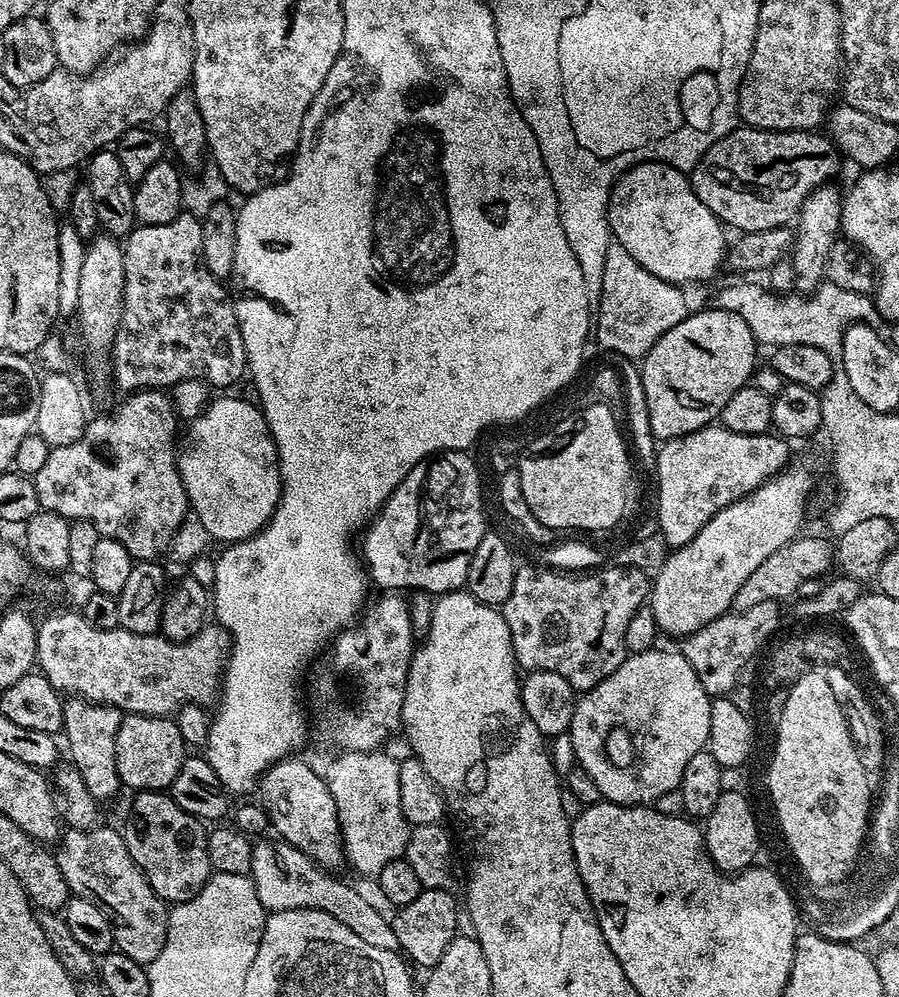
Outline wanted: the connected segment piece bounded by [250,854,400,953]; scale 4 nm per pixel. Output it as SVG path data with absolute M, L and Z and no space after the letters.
M256 854L252 857L250 879L256 885L256 893L266 910L285 912L291 908L317 908L319 912L329 912L334 919L342 922L342 926L346 926L346 930L354 930L362 942L378 946L381 950L400 952L391 919L387 915L384 917L358 889L351 888L336 874L317 866L309 856L288 855L292 856Z

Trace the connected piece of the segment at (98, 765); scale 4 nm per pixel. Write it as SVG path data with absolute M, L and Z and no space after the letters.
M73 696L64 700L62 736L68 739L68 752L72 755L71 763L97 802L110 799L122 788L116 765L116 739L118 726L124 718L125 713L119 708L95 704L94 701L85 700L82 696Z

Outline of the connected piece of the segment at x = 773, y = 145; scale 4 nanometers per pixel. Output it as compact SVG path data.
M737 126L722 137L696 163L690 173L694 194L716 215L721 224L737 233L761 232L791 225L797 219L802 202L821 184L827 184L840 168L841 153L827 135L816 130L768 132L764 128Z

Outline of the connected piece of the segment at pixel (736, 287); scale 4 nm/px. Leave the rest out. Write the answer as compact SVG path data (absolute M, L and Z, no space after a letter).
M740 282L738 284L732 284L730 286L724 287L717 294L716 300L714 300L714 304L715 304L715 307L724 309L728 313L738 314L738 316L742 318L744 322L746 322L747 326L749 326L751 332L754 334L757 340L757 343L759 345L764 346L764 344L766 344L770 346L769 348L784 347L786 345L815 346L818 349L822 350L823 353L826 353L826 355L833 358L839 357L842 353L843 338L844 338L845 331L847 330L849 325L854 324L854 323L859 323L859 322L870 324L870 323L873 323L875 321L874 318L877 319L877 316L878 316L876 306L875 306L875 301L871 297L860 295L860 294L854 294L853 291L844 290L842 287L834 286L834 284L830 282L821 283L821 285L813 293L807 296L802 295L802 294L791 294L791 295L792 296L776 296L766 291L765 288L760 284L756 284L754 282Z

